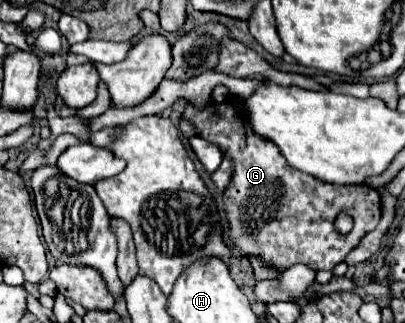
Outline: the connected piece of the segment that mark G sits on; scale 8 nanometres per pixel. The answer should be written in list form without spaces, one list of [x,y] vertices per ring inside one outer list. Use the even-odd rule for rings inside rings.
[[[227,99],[223,105],[207,105],[205,109],[195,109],[191,103],[187,105],[185,119],[193,121],[197,135],[203,139],[215,143],[221,147],[221,151],[233,159],[235,163],[235,175],[231,179],[229,189],[223,193],[225,199],[225,211],[231,223],[231,239],[237,251],[245,255],[259,255],[263,261],[275,265],[277,269],[289,269],[295,263],[305,263],[315,271],[327,269],[331,271],[337,263],[345,259],[345,255],[359,245],[359,241],[377,227],[381,217],[381,197],[379,191],[375,191],[369,185],[333,185],[319,181],[299,169],[293,169],[285,157],[279,153],[275,143],[269,143],[267,139],[253,133],[249,127],[249,121],[245,117],[245,111],[241,109],[241,101]],[[345,211],[353,217],[355,227],[349,235],[339,235],[335,231],[335,217]]]

